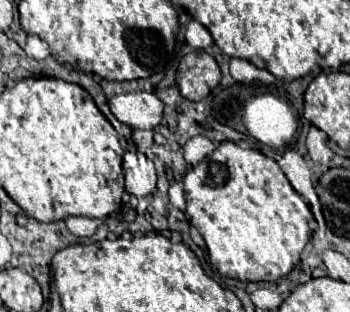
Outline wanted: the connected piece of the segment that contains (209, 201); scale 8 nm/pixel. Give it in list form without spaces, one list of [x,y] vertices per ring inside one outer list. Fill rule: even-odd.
[[[231,141],[219,143],[217,151],[205,157],[201,163],[191,167],[183,177],[187,217],[193,227],[203,235],[211,263],[221,275],[241,281],[269,281],[275,283],[287,277],[301,259],[301,251],[311,239],[309,221],[313,219],[311,209],[301,195],[291,187],[279,165],[265,157],[257,149],[241,149]]]

